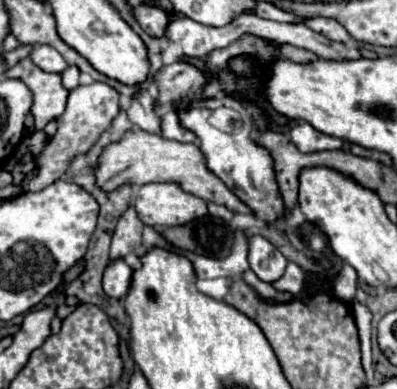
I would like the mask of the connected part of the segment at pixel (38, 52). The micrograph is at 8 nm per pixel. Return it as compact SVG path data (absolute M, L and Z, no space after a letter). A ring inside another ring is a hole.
M46 44L34 46L30 60L44 72L62 72L66 68L66 60L58 54L58 50L54 50L52 46L46 46Z

